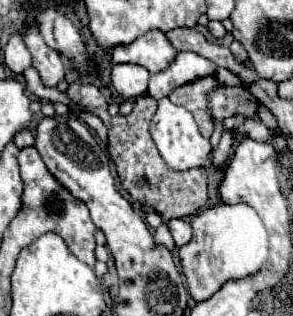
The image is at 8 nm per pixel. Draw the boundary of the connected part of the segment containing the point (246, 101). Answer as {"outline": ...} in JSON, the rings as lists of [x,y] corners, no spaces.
{"outline":[[[217,84],[207,96],[207,114],[215,122],[215,130],[211,134],[211,144],[215,148],[219,144],[221,132],[223,132],[223,120],[231,118],[235,114],[255,116],[257,114],[257,102],[243,86]]]}

